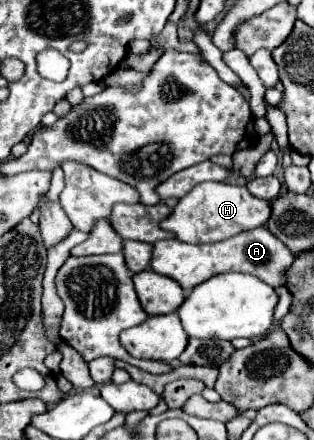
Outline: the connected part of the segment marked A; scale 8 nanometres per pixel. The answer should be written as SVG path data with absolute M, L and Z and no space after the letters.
M260 226L214 244L184 244L180 240L160 240L152 248L150 268L158 274L176 280L184 292L190 292L196 284L222 272L252 274L276 288L284 284L284 272L292 264L292 260L294 254L274 234L270 234L268 228Z

